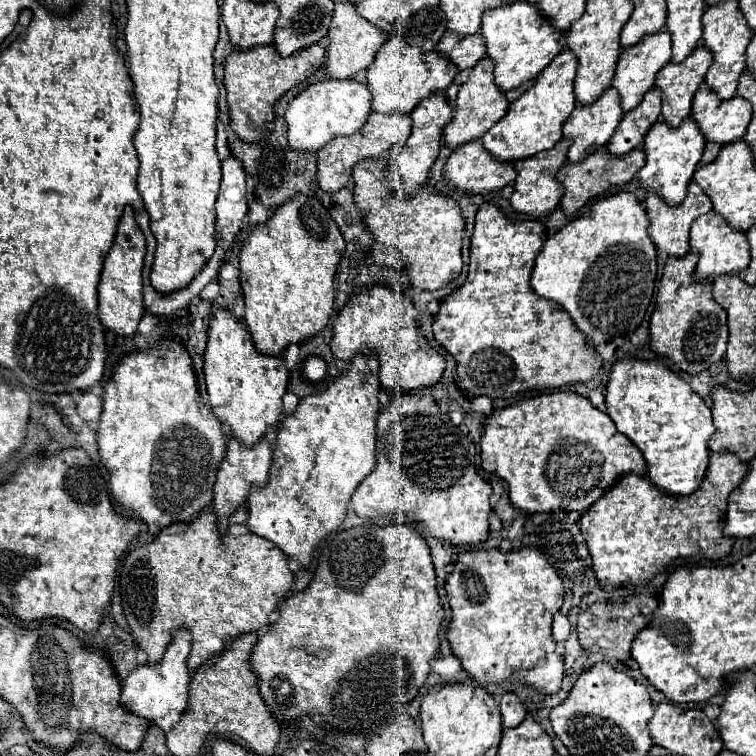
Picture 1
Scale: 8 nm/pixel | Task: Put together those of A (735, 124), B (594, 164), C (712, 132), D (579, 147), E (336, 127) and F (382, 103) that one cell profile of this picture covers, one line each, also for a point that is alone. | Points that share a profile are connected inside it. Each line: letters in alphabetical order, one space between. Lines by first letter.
A C
B
D
E
F

